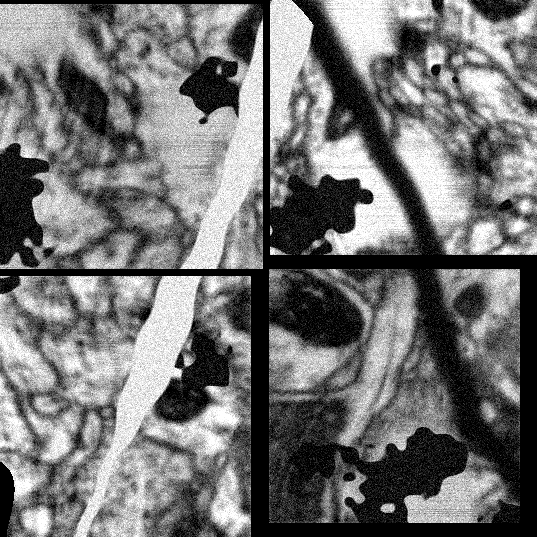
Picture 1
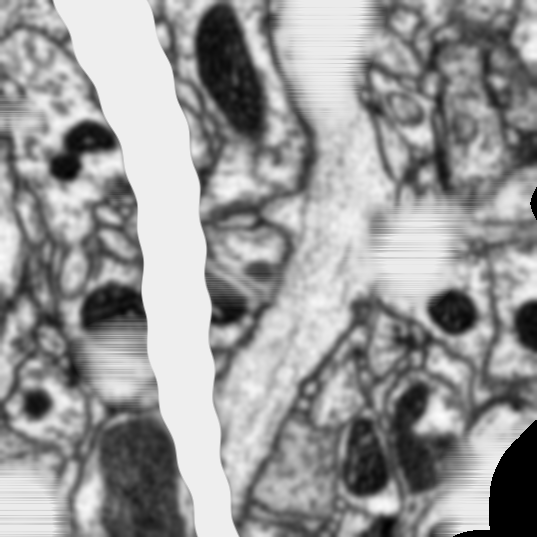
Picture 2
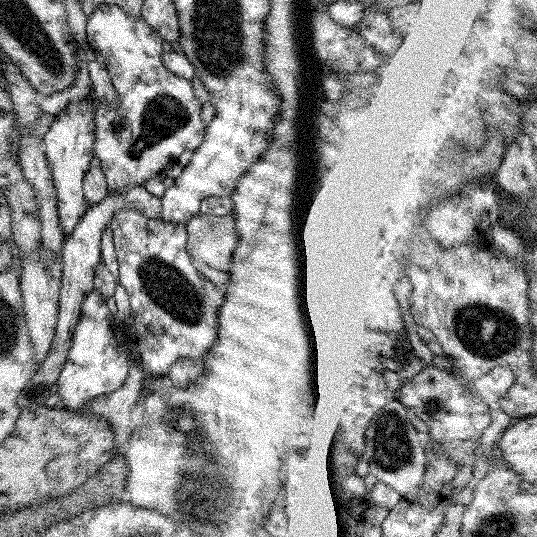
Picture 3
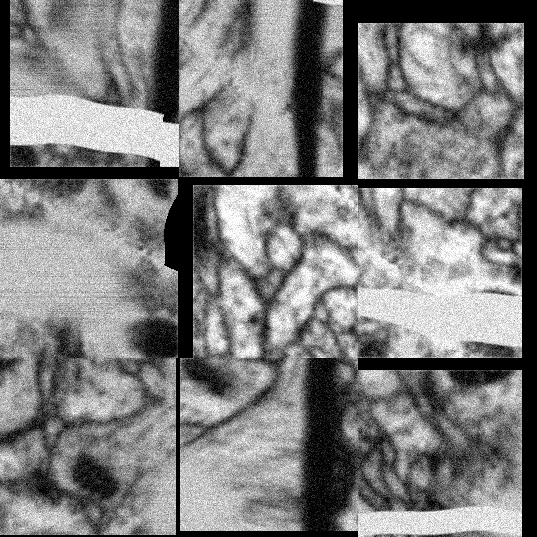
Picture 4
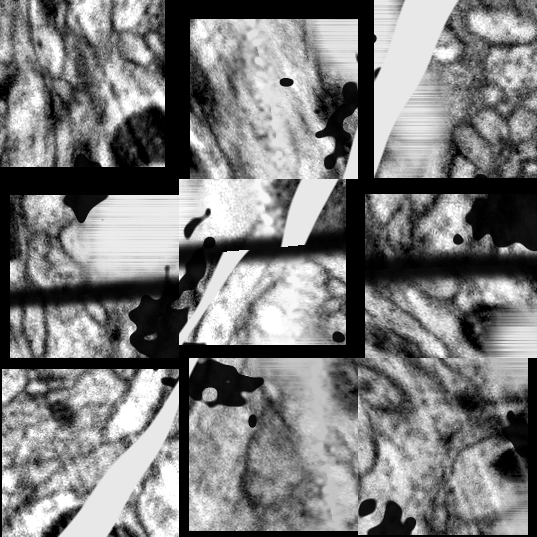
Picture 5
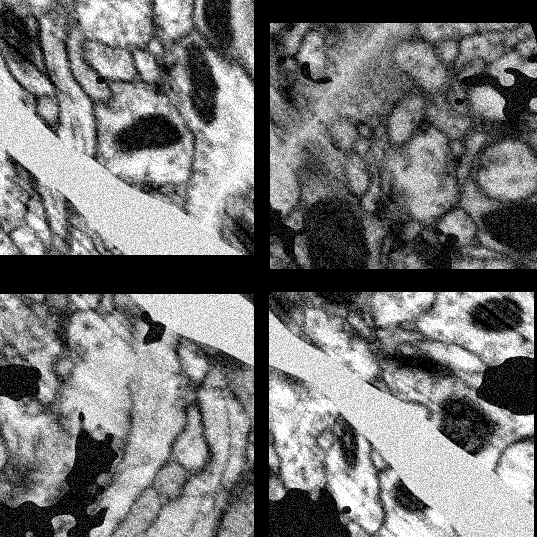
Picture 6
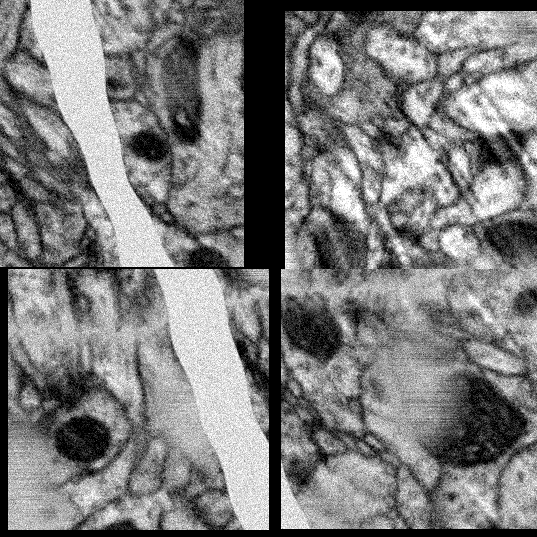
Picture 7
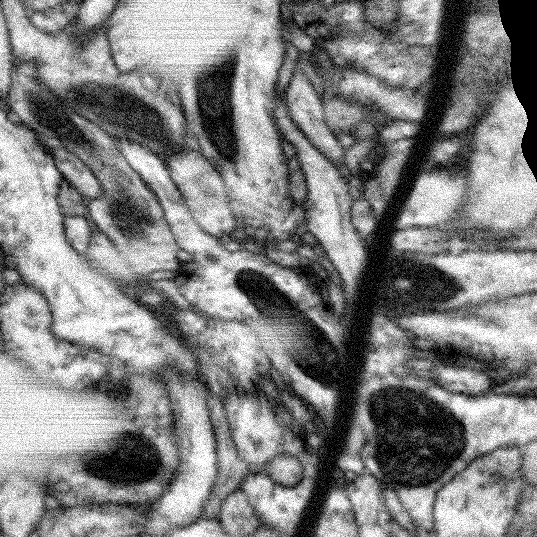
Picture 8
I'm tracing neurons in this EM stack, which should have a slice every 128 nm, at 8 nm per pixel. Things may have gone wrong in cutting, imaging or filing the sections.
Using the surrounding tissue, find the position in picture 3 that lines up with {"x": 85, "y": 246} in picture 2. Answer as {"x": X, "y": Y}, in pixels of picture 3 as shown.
{"x": 135, "y": 212}

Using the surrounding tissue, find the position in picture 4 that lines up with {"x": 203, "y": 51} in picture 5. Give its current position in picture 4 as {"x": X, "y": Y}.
{"x": 55, "y": 16}

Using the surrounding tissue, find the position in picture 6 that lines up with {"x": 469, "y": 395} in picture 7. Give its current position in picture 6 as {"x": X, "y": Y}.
{"x": 460, "y": 399}

